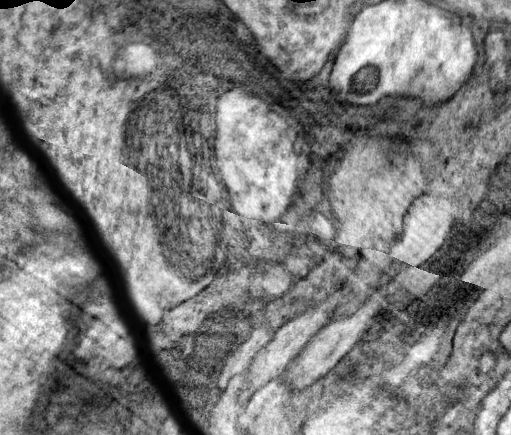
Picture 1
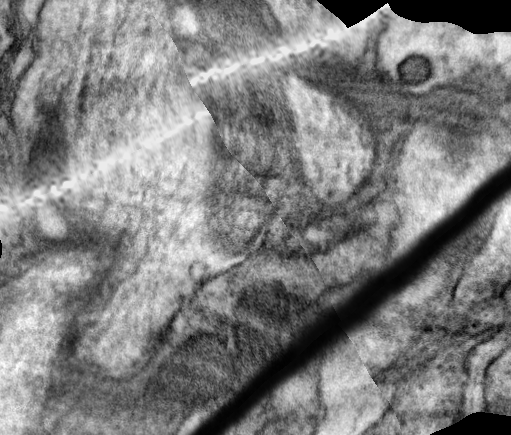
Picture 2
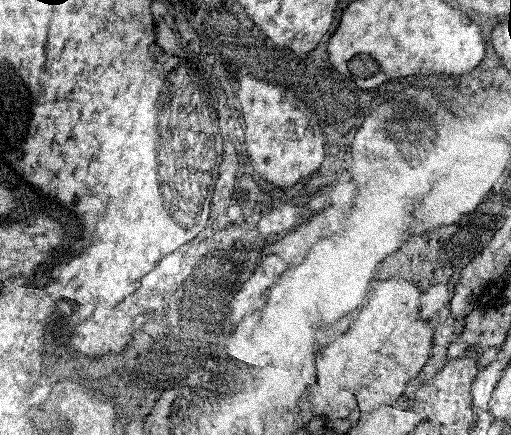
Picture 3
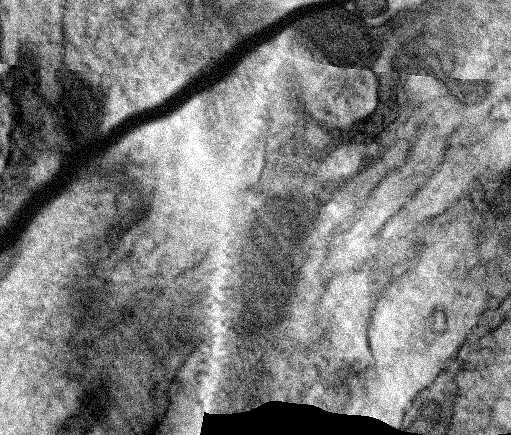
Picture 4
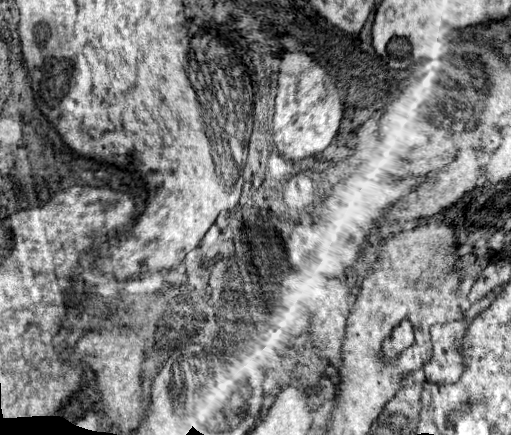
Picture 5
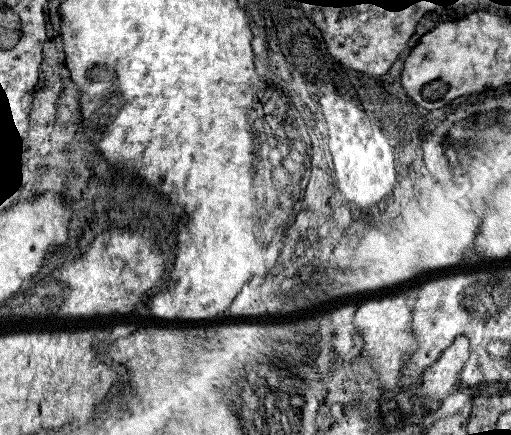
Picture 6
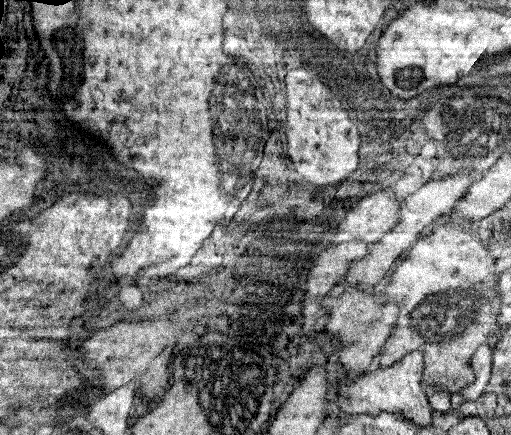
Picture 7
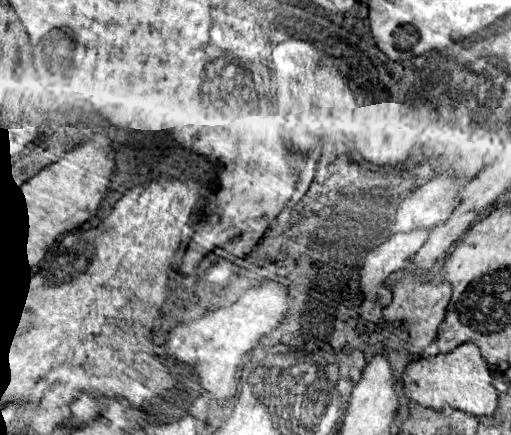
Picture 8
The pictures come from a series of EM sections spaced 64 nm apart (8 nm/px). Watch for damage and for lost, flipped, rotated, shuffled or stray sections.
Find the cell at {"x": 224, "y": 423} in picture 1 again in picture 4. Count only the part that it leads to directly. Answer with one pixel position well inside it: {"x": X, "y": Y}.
{"x": 304, "y": 326}

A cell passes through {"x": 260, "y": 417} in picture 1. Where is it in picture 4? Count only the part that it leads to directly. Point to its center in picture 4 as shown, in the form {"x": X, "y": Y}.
{"x": 347, "y": 301}

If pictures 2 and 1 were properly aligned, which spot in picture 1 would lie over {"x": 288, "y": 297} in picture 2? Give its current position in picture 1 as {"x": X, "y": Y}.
{"x": 254, "y": 300}

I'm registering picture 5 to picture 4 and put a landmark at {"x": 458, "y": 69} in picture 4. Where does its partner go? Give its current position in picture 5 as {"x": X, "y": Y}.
{"x": 484, "y": 100}

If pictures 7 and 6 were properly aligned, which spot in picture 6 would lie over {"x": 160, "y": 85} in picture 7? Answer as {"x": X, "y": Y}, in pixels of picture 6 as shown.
{"x": 203, "y": 102}

